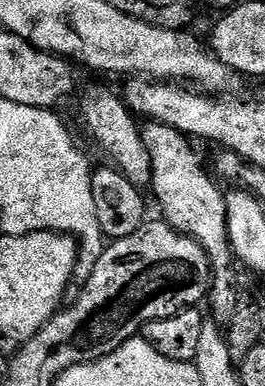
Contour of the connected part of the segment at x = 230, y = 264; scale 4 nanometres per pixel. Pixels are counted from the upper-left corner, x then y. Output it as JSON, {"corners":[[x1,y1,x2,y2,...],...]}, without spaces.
{"corners":[[146,122,141,125,144,146,148,150,148,158,152,158,152,189,154,188,154,200,158,203,161,215,167,224,172,225,180,234,191,236,208,254,210,259,210,291,208,293,208,305,210,304,209,315,213,317,219,325,229,326,234,321,236,306,240,299,238,292,238,270,234,251,230,245,230,235,228,234,228,210,226,209,225,191,221,192,219,181,212,175,211,169,202,165,202,160,198,157,198,152,193,148,191,137,185,136,180,130,172,130,172,126,164,126,153,122]]}

